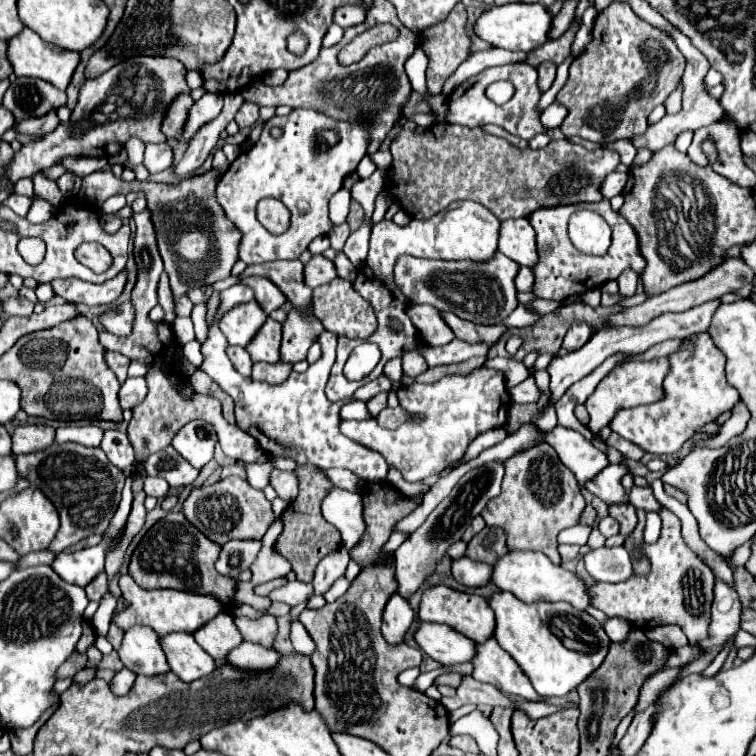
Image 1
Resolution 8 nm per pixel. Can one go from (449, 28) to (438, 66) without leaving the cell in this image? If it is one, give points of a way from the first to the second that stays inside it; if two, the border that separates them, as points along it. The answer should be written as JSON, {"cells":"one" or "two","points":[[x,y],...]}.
{"cells":"one","points":[[441,47]]}

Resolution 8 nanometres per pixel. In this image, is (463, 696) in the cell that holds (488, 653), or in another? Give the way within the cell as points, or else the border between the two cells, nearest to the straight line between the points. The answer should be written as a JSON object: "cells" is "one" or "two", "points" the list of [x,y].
{"cells":"two","points":[[472,676],[476,681],[492,684],[503,694],[517,698]]}

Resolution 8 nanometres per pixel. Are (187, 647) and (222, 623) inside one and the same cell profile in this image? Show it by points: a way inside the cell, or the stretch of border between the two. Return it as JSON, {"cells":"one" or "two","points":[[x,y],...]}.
{"cells":"two","points":[[193,635],[197,644],[219,664]]}

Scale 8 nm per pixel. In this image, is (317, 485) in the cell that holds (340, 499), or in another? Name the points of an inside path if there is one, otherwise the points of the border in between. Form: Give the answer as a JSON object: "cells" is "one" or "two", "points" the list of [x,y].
{"cells":"two","points":[[332,485],[332,488],[328,489],[327,495],[323,498],[321,512],[323,518],[329,524],[335,526],[341,533],[341,548]]}

